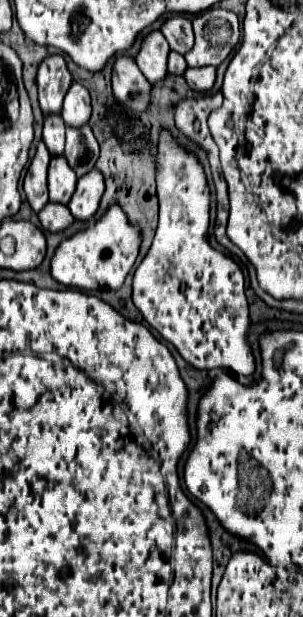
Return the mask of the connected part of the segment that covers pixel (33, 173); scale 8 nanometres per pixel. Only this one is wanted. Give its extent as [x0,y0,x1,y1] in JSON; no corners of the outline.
[24,143,52,213]

